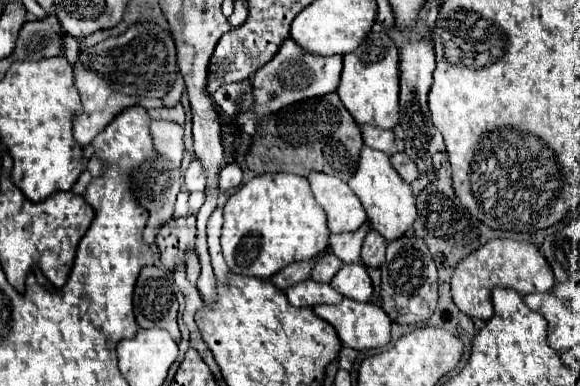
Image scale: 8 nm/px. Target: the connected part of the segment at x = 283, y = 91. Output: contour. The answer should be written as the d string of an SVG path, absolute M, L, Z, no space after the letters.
M291 37L285 39L285 43L279 47L277 55L253 75L255 105L253 105L253 111L241 113L241 115L235 117L239 129L253 135L255 133L255 123L259 119L263 119L263 115L269 115L271 111L279 111L279 107L287 107L295 101L303 101L303 99L309 99L309 97L319 97L319 95L327 95L327 93L335 91L337 85L339 85L341 69L343 69L343 57L341 55L321 57L321 55L315 55L315 53L307 53Z

